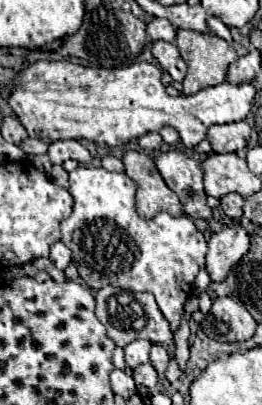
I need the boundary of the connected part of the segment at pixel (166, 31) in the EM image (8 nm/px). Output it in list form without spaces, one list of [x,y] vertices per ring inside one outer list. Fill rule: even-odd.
[[[154,18],[146,24],[146,34],[148,34],[148,38],[152,38],[152,42],[156,42],[156,40],[174,42],[176,28],[166,18]]]

